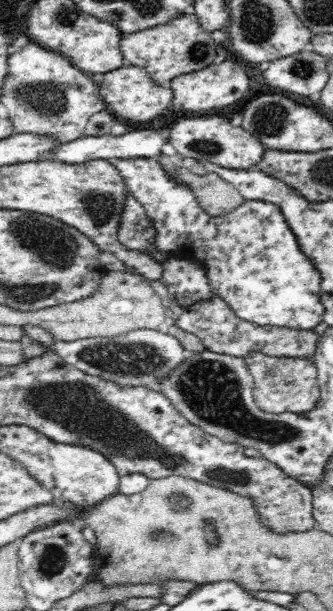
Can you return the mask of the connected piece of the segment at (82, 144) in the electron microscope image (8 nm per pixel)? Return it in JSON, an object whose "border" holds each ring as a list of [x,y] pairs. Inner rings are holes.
{"border":[[[138,130],[124,133],[120,136],[114,136],[111,134],[104,136],[88,136],[78,138],[78,140],[71,140],[70,142],[62,142],[58,148],[56,148],[56,154],[54,158],[62,164],[75,165],[88,162],[89,160],[110,160],[110,158],[156,158],[162,153],[163,144],[168,141],[168,134],[163,133],[158,135],[156,130]]]}

